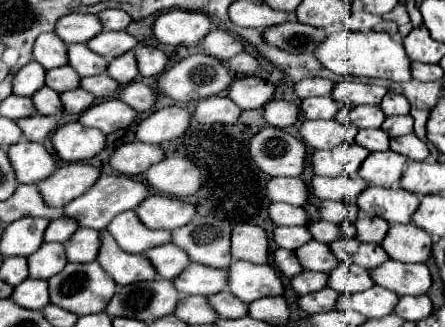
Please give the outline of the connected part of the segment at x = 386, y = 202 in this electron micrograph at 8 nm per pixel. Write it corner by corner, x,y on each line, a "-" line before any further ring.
366,187
356,199
356,207
364,215
382,217
390,225
410,223
412,211
416,211
418,197
400,187

